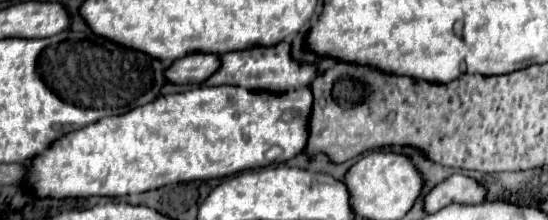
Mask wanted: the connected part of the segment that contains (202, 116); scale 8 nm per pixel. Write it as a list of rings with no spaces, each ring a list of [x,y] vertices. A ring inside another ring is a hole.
[[[204,86],[204,88],[194,88],[188,92],[180,94],[168,94],[156,98],[152,104],[144,108],[136,108],[136,112],[128,112],[124,116],[110,116],[108,120],[100,120],[88,128],[82,128],[80,132],[72,132],[72,136],[64,136],[64,140],[56,140],[56,146],[44,156],[36,156],[30,164],[30,176],[28,176],[28,186],[34,188],[38,196],[52,196],[52,198],[68,198],[68,196],[124,196],[124,194],[136,194],[136,192],[148,192],[148,190],[158,190],[168,184],[178,184],[178,182],[190,182],[190,180],[212,180],[212,178],[226,178],[232,174],[238,174],[242,170],[252,170],[252,168],[266,168],[276,162],[286,162],[298,154],[302,154],[308,146],[310,138],[310,116],[312,116],[312,92],[310,88],[296,88],[290,92],[268,92],[268,90],[248,90],[242,86]],[[286,110],[298,110],[304,120],[294,120],[286,122],[282,114]]]

